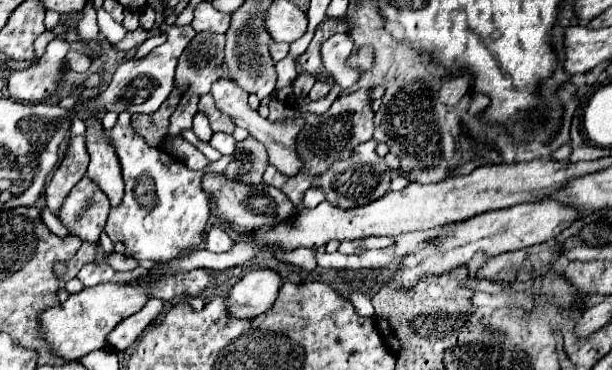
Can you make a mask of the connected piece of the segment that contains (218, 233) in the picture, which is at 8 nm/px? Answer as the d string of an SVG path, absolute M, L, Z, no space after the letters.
M212 226L204 236L204 244L206 244L206 250L210 252L226 252L232 246L232 238L226 234L224 228Z

